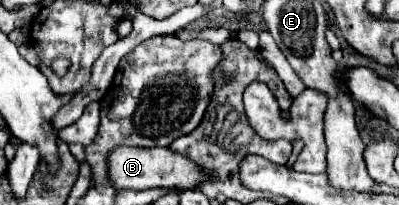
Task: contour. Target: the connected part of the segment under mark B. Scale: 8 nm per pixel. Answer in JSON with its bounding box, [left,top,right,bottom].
[108,147,206,189]

